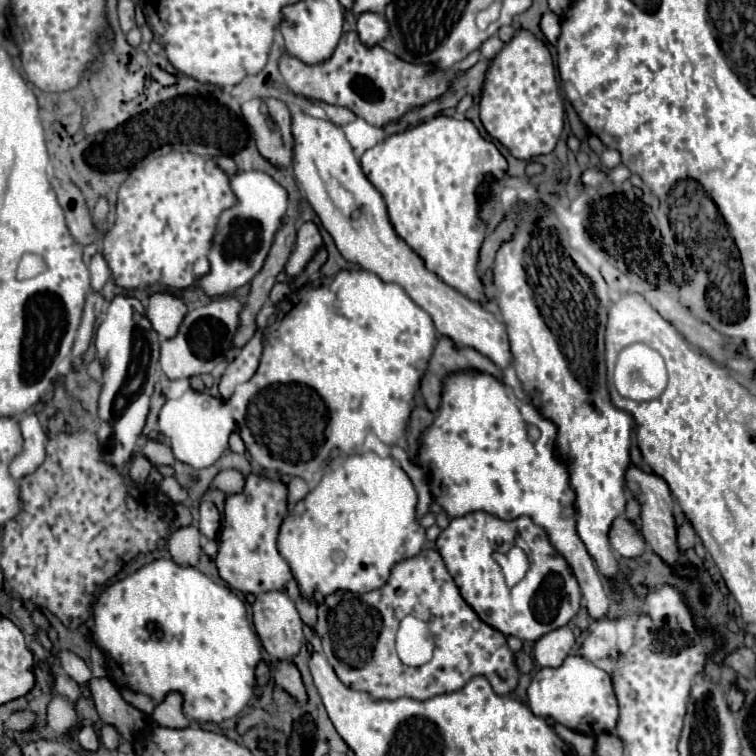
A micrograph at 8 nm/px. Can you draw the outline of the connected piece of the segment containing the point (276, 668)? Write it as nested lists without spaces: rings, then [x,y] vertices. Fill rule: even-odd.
[[[289,660],[275,662],[273,664],[273,680],[275,680],[277,688],[285,690],[289,696],[295,698],[297,706],[307,704],[307,692],[305,692],[303,680],[301,680],[301,672],[293,662],[289,662]]]

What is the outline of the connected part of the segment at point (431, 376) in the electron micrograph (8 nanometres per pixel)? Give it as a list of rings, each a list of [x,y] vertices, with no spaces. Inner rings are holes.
[[[439,336],[437,340],[437,348],[433,350],[433,356],[429,360],[427,372],[421,378],[421,394],[425,398],[425,404],[431,412],[435,412],[439,408],[439,400],[441,400],[441,382],[447,374],[457,372],[457,370],[467,370],[467,368],[477,368],[481,372],[493,374],[501,378],[499,368],[485,358],[483,354],[471,350],[471,348],[461,348],[455,342],[451,342],[451,338],[447,336]]]

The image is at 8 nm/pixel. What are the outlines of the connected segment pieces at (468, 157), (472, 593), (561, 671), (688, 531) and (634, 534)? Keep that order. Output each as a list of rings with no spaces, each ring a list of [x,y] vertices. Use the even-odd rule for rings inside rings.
[[[437,114],[369,148],[361,156],[361,168],[381,192],[395,232],[425,260],[425,266],[469,300],[487,302],[477,278],[477,258],[487,228],[477,216],[477,186],[489,174],[505,176],[507,160],[497,146],[485,140],[471,120]]]
[[[471,512],[467,516],[453,518],[451,524],[441,530],[437,538],[437,550],[443,556],[445,566],[459,586],[465,602],[483,622],[503,632],[505,636],[517,636],[521,640],[535,642],[547,632],[565,626],[581,606],[579,584],[569,564],[549,544],[545,530],[535,526],[527,516],[507,521],[487,512]],[[519,540],[521,548],[531,558],[531,568],[527,570],[521,584],[507,588],[491,554],[495,550],[503,550],[505,546],[517,544]]]
[[[567,656],[559,668],[541,668],[533,676],[527,694],[529,708],[535,716],[553,718],[555,722],[587,736],[613,734],[615,730],[619,708],[611,676],[579,656]]]
[[[685,522],[685,524],[679,528],[679,532],[677,532],[677,546],[679,546],[681,552],[685,552],[685,550],[693,548],[693,544],[695,544],[695,532],[693,532],[691,524]]]
[[[625,516],[615,518],[615,522],[611,524],[609,530],[609,544],[613,546],[615,552],[619,552],[625,558],[635,558],[643,552],[645,542],[639,534],[639,530],[635,528],[633,522],[629,522]]]

